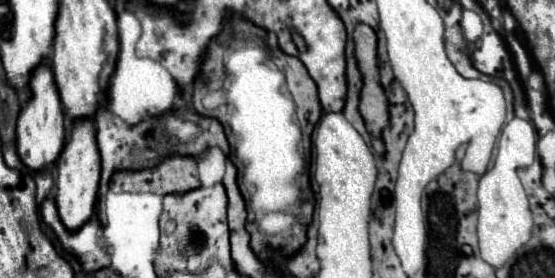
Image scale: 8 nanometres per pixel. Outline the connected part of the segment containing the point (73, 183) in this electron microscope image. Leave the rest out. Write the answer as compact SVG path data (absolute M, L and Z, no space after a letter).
M91 117L75 119L71 125L71 137L65 143L59 159L57 159L57 195L55 203L59 209L59 217L67 229L79 229L85 225L93 211L99 191L99 175L101 175L101 159L97 149L97 129Z

